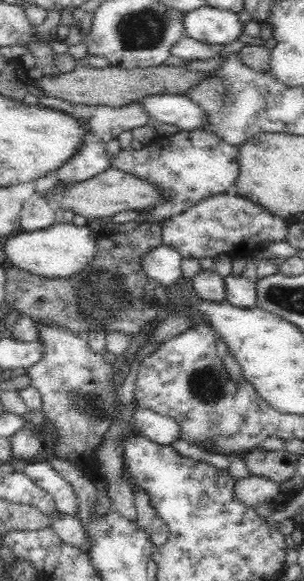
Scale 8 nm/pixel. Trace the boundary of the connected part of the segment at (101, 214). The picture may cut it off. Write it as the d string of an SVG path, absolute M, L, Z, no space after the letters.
M111 166L103 172L93 175L93 178L85 178L83 182L73 182L66 186L57 178L56 182L48 189L40 190L34 184L31 184L31 189L32 192L37 191L39 195L43 195L47 202L53 204L55 208L70 210L73 214L84 216L87 220L108 219L123 210L142 212L149 206L155 206L161 196L161 191L155 189L149 182Z

